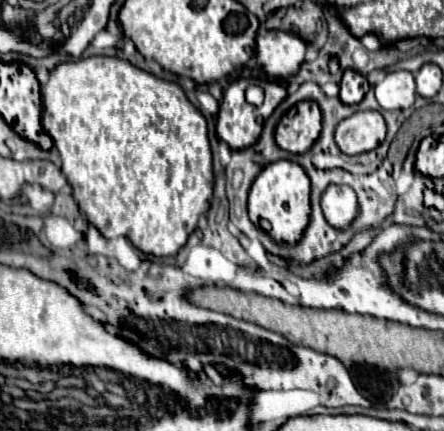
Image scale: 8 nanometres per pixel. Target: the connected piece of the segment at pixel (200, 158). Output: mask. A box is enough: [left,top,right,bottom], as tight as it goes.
[43,57,213,257]

